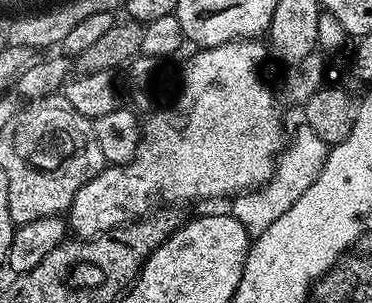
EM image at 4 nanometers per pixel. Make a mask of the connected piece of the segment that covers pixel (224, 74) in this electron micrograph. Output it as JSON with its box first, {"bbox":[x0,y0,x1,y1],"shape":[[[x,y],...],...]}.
{"bbox":[67,40,287,239],"shape":[[[242,40],[239,42],[224,42],[218,46],[206,46],[193,52],[197,54],[191,55],[189,63],[185,66],[185,79],[181,82],[181,95],[174,100],[173,106],[159,111],[150,122],[146,121],[144,123],[141,132],[141,143],[130,162],[124,162],[122,166],[106,165],[105,169],[99,171],[90,182],[83,184],[83,188],[79,188],[75,200],[69,205],[67,211],[68,229],[72,233],[74,230],[77,233],[74,235],[78,239],[94,238],[100,234],[106,234],[109,230],[114,230],[116,226],[123,226],[127,222],[136,222],[139,218],[145,218],[158,208],[177,204],[173,202],[197,202],[200,198],[226,198],[226,200],[229,200],[236,195],[256,190],[258,186],[264,184],[273,175],[278,157],[287,145],[287,130],[285,134],[285,126],[281,123],[281,106],[277,103],[272,88],[261,79],[261,65],[265,62],[265,50],[267,51],[267,46],[264,41]]]}

